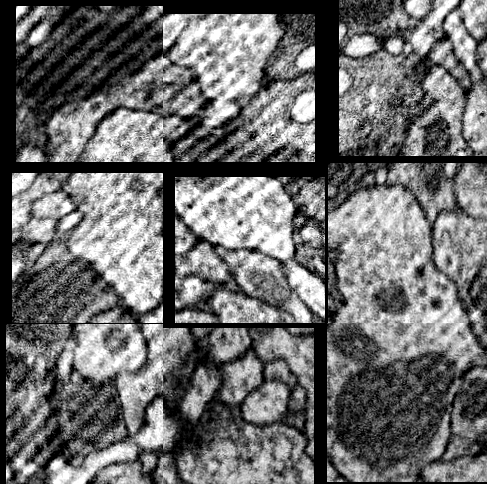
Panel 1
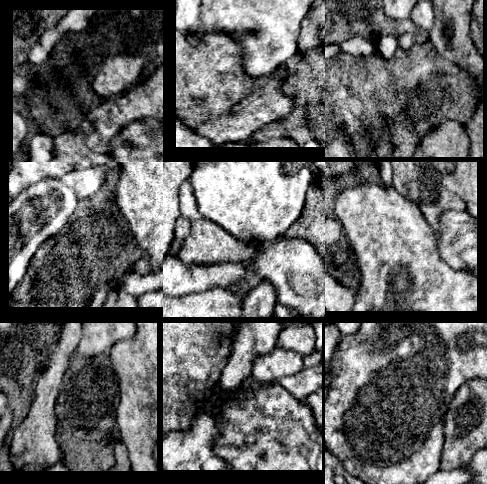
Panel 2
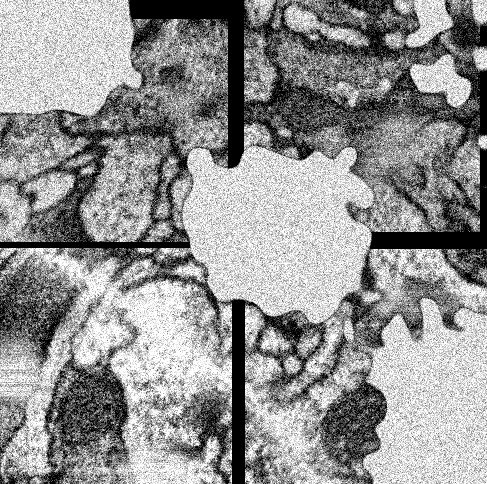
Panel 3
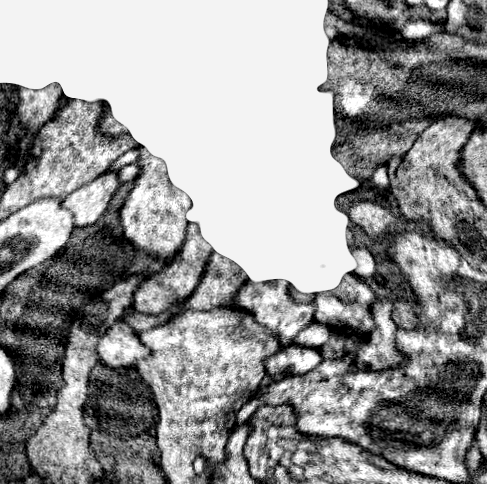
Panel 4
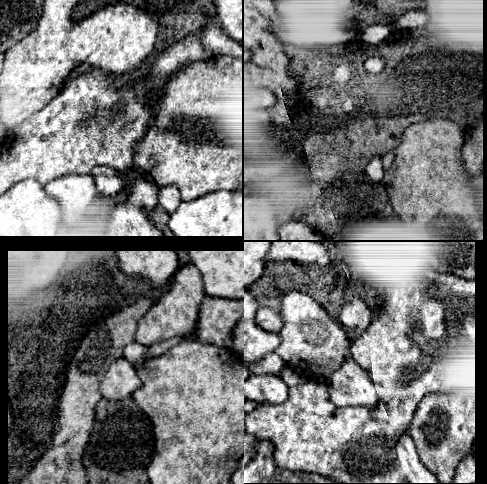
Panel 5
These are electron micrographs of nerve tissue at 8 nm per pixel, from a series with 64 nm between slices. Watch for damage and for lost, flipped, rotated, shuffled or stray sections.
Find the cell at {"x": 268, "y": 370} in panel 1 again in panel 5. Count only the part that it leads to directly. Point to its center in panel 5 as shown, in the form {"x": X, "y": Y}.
{"x": 272, "y": 365}

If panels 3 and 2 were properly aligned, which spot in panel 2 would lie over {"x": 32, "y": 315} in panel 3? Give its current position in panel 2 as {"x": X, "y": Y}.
{"x": 63, "y": 294}

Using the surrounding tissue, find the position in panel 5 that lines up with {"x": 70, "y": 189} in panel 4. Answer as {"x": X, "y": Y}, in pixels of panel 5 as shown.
{"x": 49, "y": 180}

